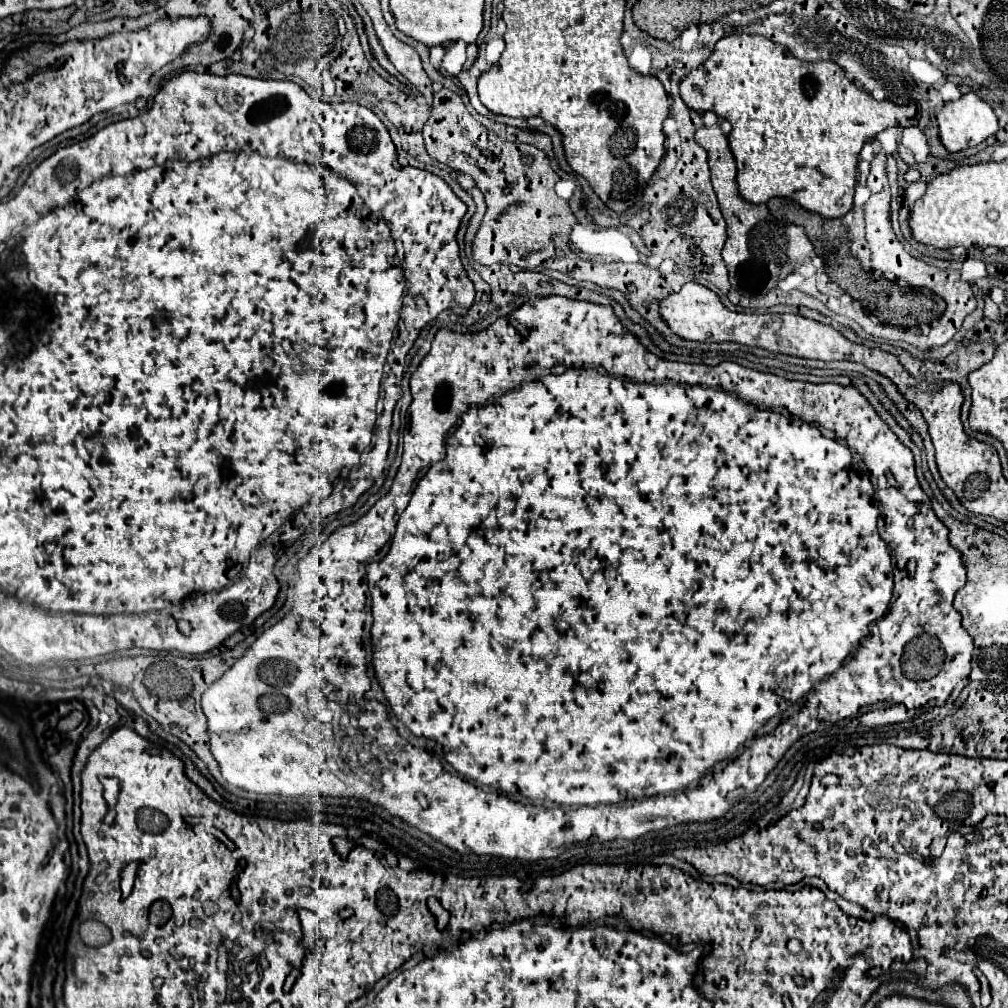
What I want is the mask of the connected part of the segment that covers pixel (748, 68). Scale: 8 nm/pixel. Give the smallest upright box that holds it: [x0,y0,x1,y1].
[679,34,917,218]

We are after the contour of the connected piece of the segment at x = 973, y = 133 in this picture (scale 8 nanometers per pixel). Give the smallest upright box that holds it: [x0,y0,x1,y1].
[937,94,999,152]

